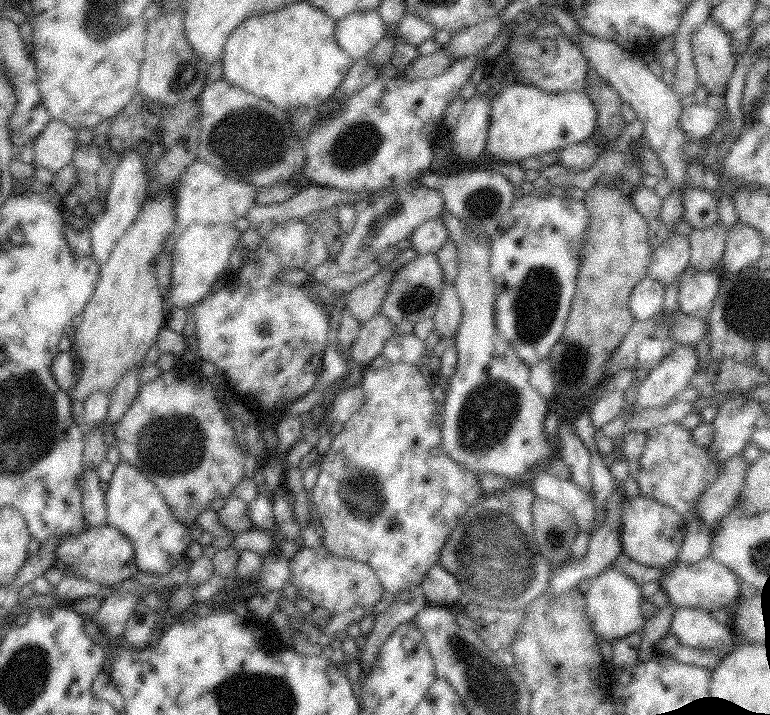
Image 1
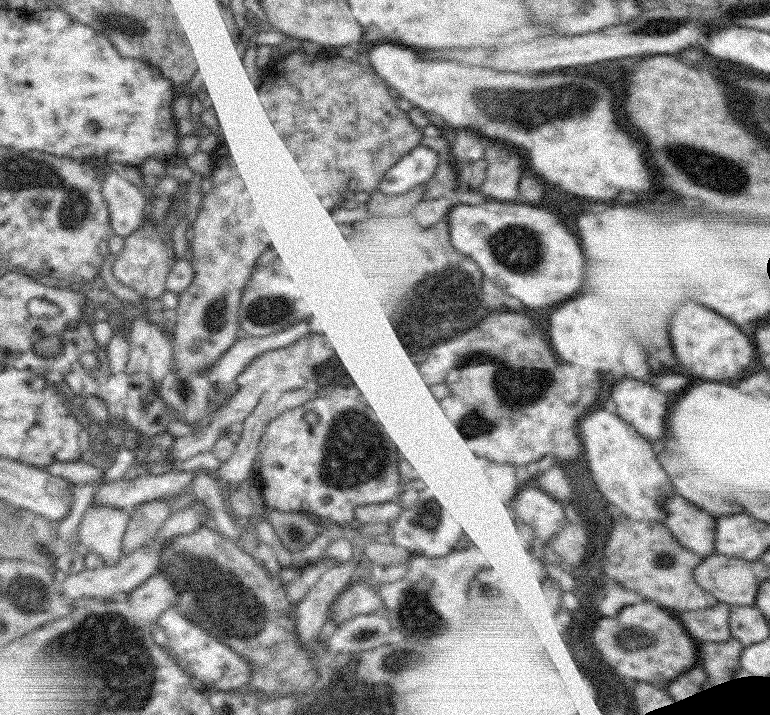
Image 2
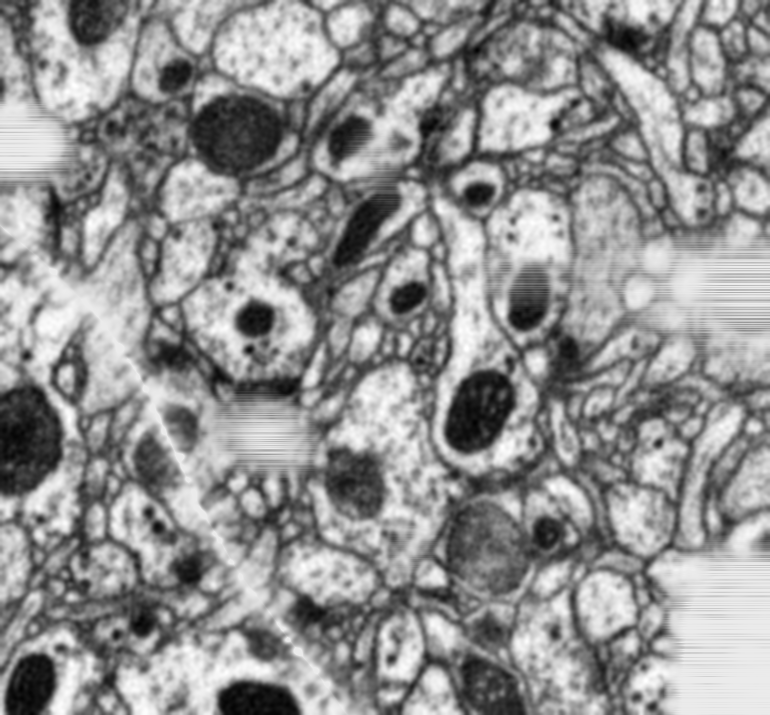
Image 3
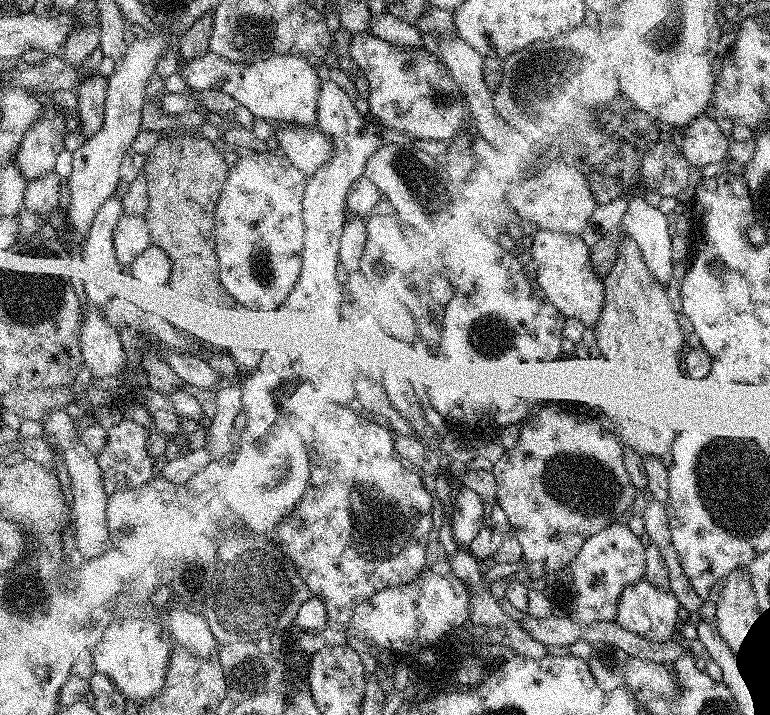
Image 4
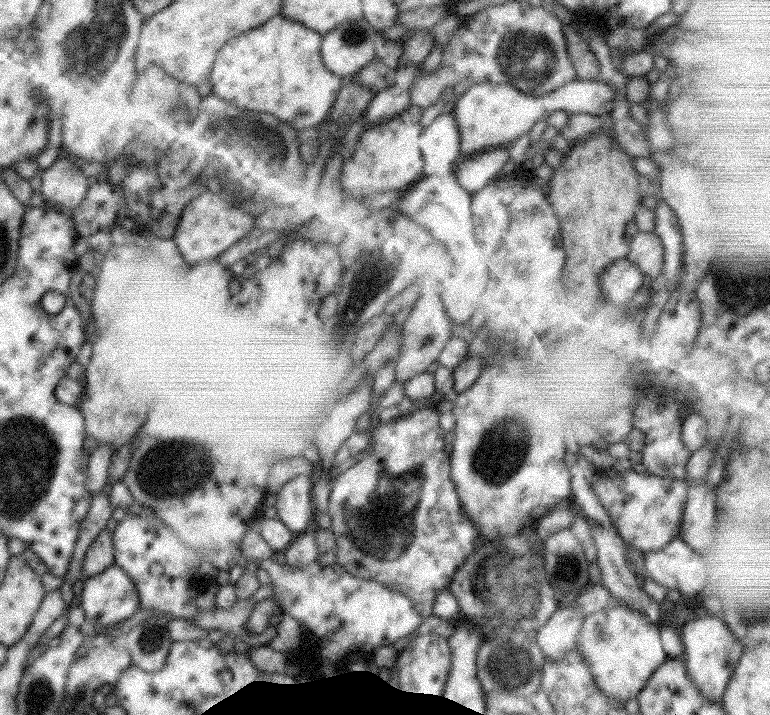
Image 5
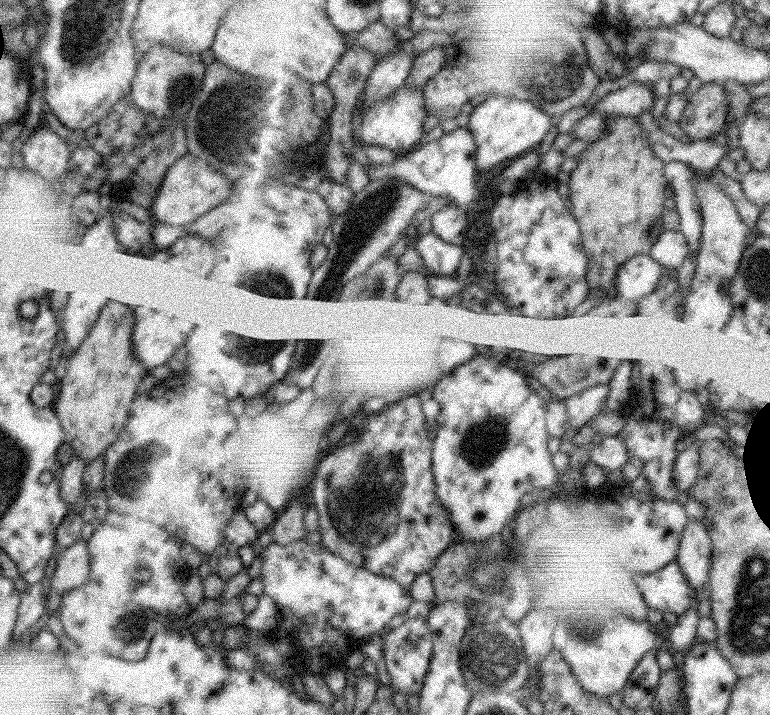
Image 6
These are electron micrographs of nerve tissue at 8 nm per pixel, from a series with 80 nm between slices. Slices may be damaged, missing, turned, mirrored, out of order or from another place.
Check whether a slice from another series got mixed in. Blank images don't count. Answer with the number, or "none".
2

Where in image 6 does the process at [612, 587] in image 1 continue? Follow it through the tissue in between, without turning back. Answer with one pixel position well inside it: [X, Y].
[603, 648]

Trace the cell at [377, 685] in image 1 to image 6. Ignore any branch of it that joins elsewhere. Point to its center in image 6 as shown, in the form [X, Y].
[407, 653]

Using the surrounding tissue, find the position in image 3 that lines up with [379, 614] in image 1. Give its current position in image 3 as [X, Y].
[372, 605]

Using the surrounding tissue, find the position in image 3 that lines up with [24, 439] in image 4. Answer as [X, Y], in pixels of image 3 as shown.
[756, 433]

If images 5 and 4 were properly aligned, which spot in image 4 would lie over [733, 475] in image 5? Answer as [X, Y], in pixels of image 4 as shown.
[56, 486]

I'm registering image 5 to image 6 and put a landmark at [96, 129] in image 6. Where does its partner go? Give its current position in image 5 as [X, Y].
[112, 164]

